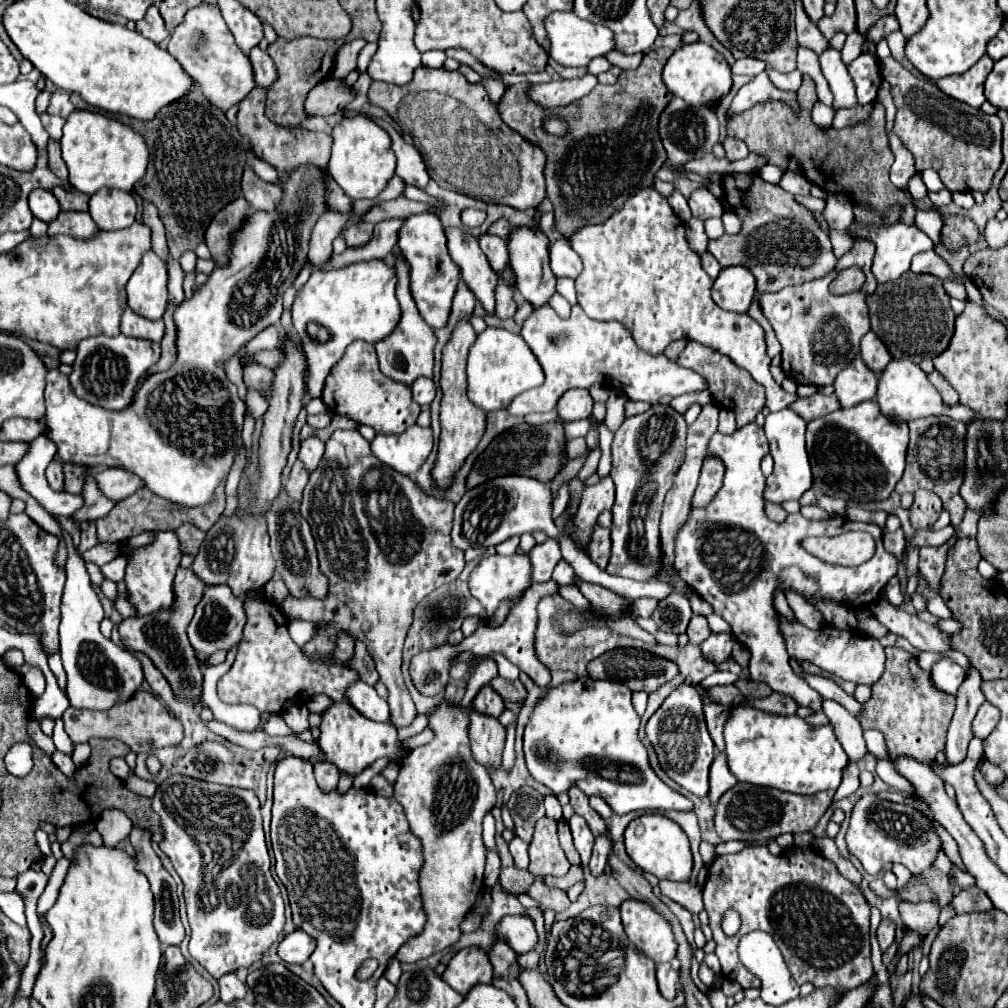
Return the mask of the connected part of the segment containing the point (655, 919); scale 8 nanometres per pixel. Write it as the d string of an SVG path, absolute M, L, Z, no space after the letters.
M638 899L624 901L620 911L626 935L654 963L664 963L676 957L676 937L670 923L658 911Z

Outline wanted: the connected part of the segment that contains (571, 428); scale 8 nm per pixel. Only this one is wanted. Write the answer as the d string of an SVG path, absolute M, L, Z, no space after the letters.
M583 419L564 424L565 435L568 441L571 441L577 437L585 437L587 432L592 427L592 419Z

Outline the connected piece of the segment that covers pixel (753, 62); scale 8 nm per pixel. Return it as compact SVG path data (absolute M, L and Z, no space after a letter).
M738 59L734 65L732 65L732 73L736 75L758 75L766 69L766 63L758 61L758 59Z

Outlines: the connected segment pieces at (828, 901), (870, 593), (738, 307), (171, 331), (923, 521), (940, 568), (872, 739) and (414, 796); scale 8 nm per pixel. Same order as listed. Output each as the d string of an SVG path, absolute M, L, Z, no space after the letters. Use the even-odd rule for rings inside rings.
M748 847L748 849L742 849L740 853L734 853L734 855L716 857L714 863L710 865L708 879L706 879L706 883L704 883L702 889L704 889L704 909L706 909L708 915L710 915L710 927L712 927L714 941L716 941L716 955L718 955L718 959L720 959L722 973L724 973L726 979L740 983L742 989L750 989L750 987L756 987L756 989L758 989L758 987L760 987L760 979L758 979L756 975L752 975L752 973L738 961L738 951L736 951L736 949L738 949L738 937L742 937L742 935L746 935L746 933L758 929L758 931L770 933L772 939L778 943L778 947L780 947L782 953L784 953L784 961L786 961L790 973L792 973L792 979L794 979L798 985L812 983L814 987L832 987L832 989L836 989L840 995L846 995L848 991L852 991L852 989L856 989L856 987L868 983L868 985L872 987L870 999L874 997L874 991L878 989L878 981L876 981L876 977L874 977L874 969L872 969L872 961L870 961L870 907L868 907L868 903L866 903L866 899L864 899L860 887L854 885L854 883L850 883L848 879L844 879L844 877L838 873L836 865L834 865L832 861L824 859L820 853L816 853L816 851L808 849L808 847L792 847L792 849L786 849L780 857L774 857L766 847ZM728 909L736 909L736 911L740 913L740 917L742 917L742 927L740 927L738 935L734 935L734 937L726 937L726 935L722 933L722 929L720 929L722 915L724 915Z
M756 421L744 425L742 429L738 429L732 435L714 433L712 441L708 441L706 458L718 457L724 463L726 473L724 473L722 489L718 491L718 495L706 509L692 509L686 525L682 527L682 533L678 533L674 567L676 567L678 575L682 577L682 581L686 581L688 587L694 589L704 601L708 601L710 607L714 609L714 613L720 615L732 627L732 635L736 637L736 641L740 641L742 645L746 645L750 649L750 653L752 653L750 665L748 665L750 679L762 681L762 683L770 685L774 691L792 697L800 707L808 707L808 709L812 709L812 713L818 713L818 711L822 711L822 701L824 701L822 695L816 693L812 687L808 687L806 681L802 677L798 677L788 663L790 657L786 653L782 635L778 633L778 615L772 605L774 589L776 587L782 587L782 589L792 587L802 597L834 599L848 607L864 609L882 595L884 585L896 575L898 559L884 549L882 531L872 523L854 523L844 517L830 517L824 521L808 521L800 513L789 514L784 523L770 521L764 513L764 501L762 501L762 489L766 487L766 479L760 471L760 461L766 453L768 453L768 441L766 441L764 429L758 427ZM844 531L868 531L876 539L874 557L858 567L840 567L840 565L824 563L822 559L810 555L802 547L802 541L806 537L836 535L836 533L844 533Z
M726 267L712 287L712 299L724 311L746 313L756 295L754 275L746 267Z
M170 303L168 305L168 309L166 309L166 313L164 313L164 323L166 323L166 333L164 333L164 337L162 337L162 357L160 357L160 361L158 361L158 365L154 365L154 367L150 367L148 369L148 373L146 375L142 375L142 379L138 381L138 385L136 385L136 389L134 389L134 393L140 389L140 385L144 383L144 379L148 377L148 375L154 375L154 373L160 373L160 371L166 371L166 369L170 369L172 365L174 365L174 361L176 361L176 323L174 323L174 309L176 309L176 305L174 303Z
M930 491L914 493L914 503L910 507L910 525L914 529L928 529L940 515L942 501Z
M954 535L948 543L940 545L940 547L922 547L920 549L920 563L918 569L920 573L926 577L926 581L930 583L932 589L938 591L938 581L944 573L944 563L946 563L946 553L957 541L958 537Z
M878 729L864 731L864 739L866 739L870 755L874 755L874 757L886 757L886 743L884 743L884 737L882 737L882 733Z
M442 699L428 717L434 739L402 757L394 783L394 799L404 807L410 829L422 843L424 863L418 873L418 885L426 911L422 933L406 941L394 955L400 963L416 963L454 945L460 939L460 923L484 883L486 847L482 843L482 819L496 805L496 789L488 769L472 757L468 711L468 707Z

